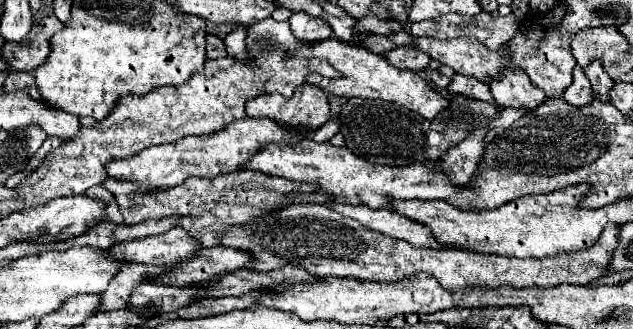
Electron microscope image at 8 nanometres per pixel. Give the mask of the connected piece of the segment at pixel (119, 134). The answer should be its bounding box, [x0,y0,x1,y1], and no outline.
[28,18,338,204]

